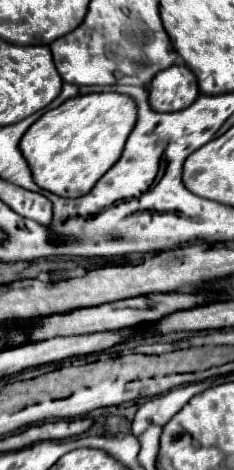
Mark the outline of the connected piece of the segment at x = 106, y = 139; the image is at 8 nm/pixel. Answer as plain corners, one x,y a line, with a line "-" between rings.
87,94
87,96
75,96
63,102
61,106
47,110
21,138
19,150
25,156
33,180
39,188
49,190
63,198
79,198
85,196
95,182
119,160
123,146
127,142
127,136
135,128
137,120
137,104
125,96
125,94

